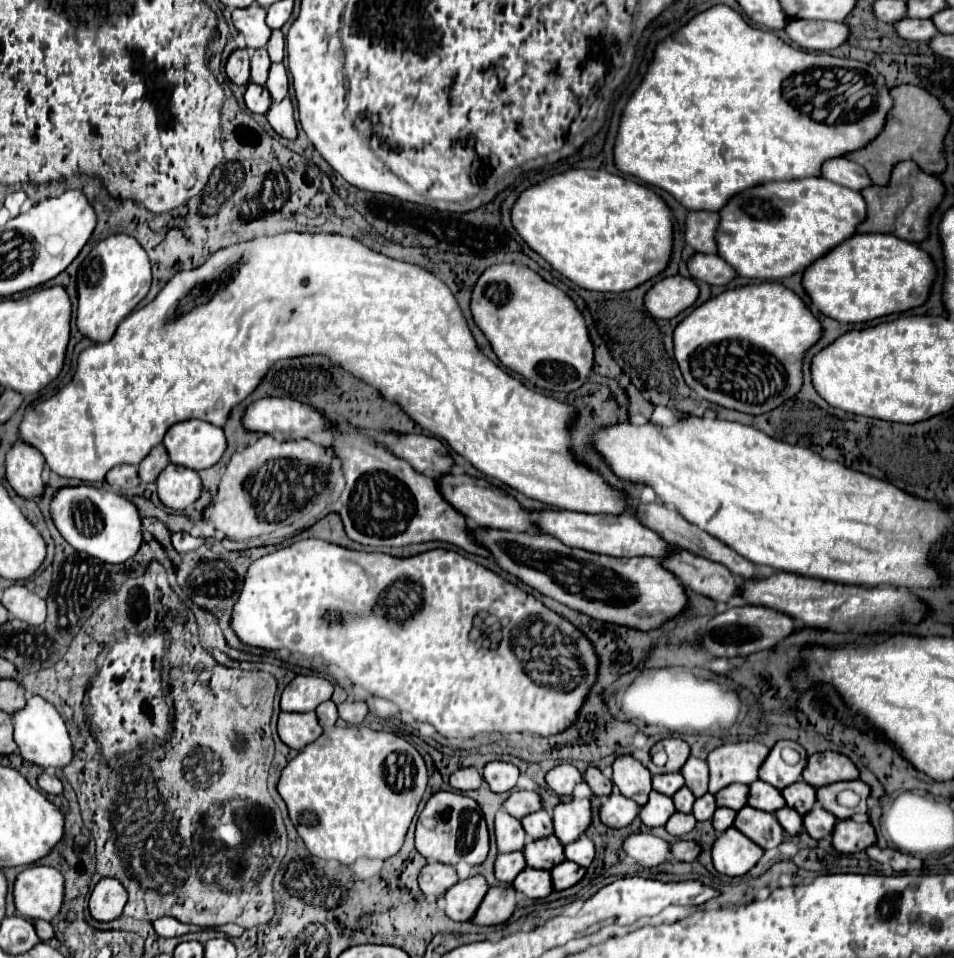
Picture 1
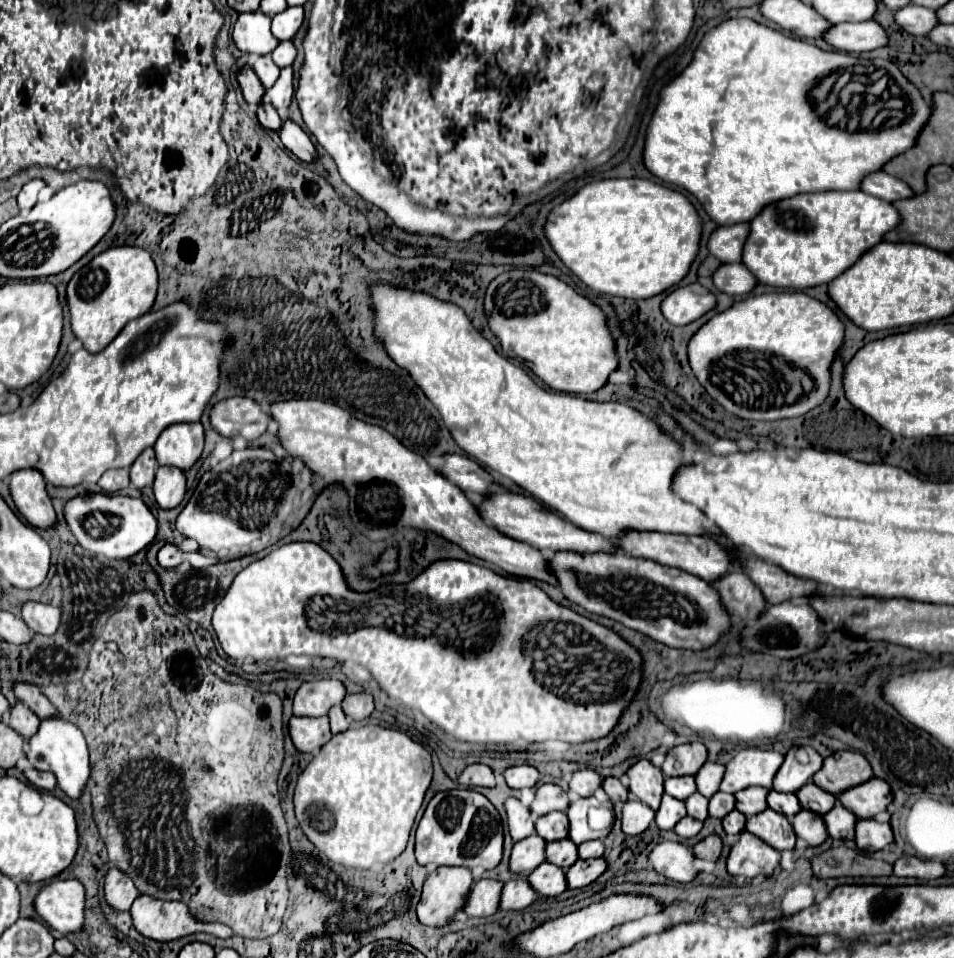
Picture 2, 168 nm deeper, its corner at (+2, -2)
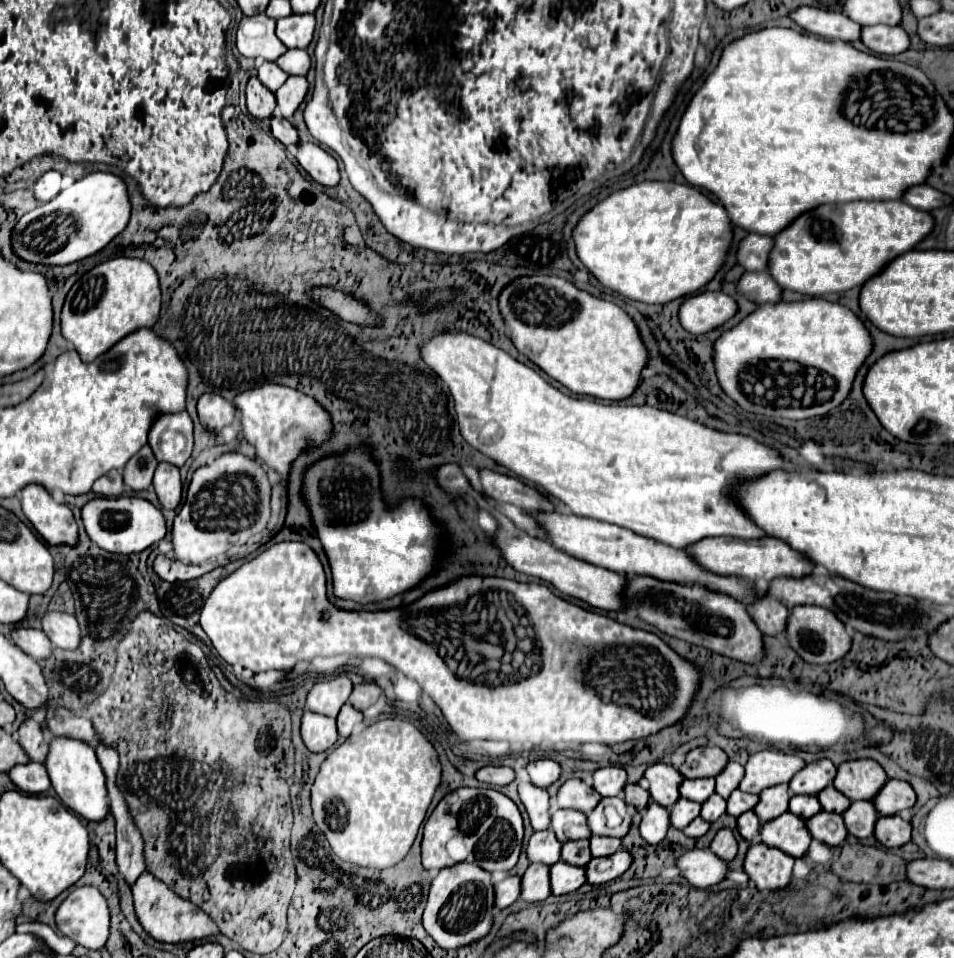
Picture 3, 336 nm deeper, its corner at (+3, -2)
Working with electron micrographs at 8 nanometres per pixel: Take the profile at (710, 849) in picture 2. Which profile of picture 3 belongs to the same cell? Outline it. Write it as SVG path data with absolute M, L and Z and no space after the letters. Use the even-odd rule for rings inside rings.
M724 828L724 830L718 830L718 834L714 836L714 840L710 842L710 850L722 858L722 860L732 860L738 852L738 846L736 846L736 838L732 834L732 830Z

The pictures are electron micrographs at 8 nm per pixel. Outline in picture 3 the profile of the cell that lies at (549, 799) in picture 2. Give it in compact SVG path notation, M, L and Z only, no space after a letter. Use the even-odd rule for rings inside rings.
M566 780L556 792L558 808L572 808L578 812L590 812L598 800L600 796L582 780Z

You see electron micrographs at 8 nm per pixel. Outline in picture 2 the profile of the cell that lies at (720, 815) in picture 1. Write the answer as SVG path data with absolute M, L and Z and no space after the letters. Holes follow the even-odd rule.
M733 810L731 814L727 814L727 818L723 818L723 828L727 834L741 834L745 830L745 814L741 814L739 810Z

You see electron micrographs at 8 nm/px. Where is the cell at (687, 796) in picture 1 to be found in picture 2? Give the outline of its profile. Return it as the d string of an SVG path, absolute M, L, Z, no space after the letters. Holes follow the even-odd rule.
M695 792L691 798L687 798L685 804L687 804L689 816L693 816L693 818L697 818L697 820L705 820L705 818L709 816L709 810L707 810L709 798L705 798L705 796L699 794L699 792Z

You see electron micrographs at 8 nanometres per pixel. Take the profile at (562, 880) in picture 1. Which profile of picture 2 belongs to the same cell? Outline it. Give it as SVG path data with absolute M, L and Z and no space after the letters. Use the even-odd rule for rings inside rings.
M605 858L577 860L577 862L567 870L569 888L583 888L583 886L595 882L605 870L607 870L607 860L605 860Z

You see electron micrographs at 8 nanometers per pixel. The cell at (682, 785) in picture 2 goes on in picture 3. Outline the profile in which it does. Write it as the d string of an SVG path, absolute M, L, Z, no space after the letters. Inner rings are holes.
M698 778L698 780L682 780L680 786L680 796L694 800L694 802L704 802L710 794L714 794L714 778Z

